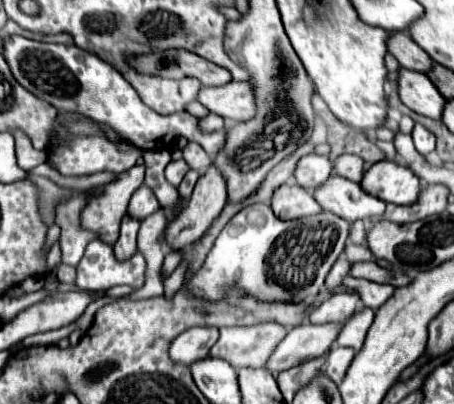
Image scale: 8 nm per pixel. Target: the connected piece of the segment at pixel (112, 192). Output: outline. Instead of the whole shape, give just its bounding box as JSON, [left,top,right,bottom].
[83,166,145,244]

